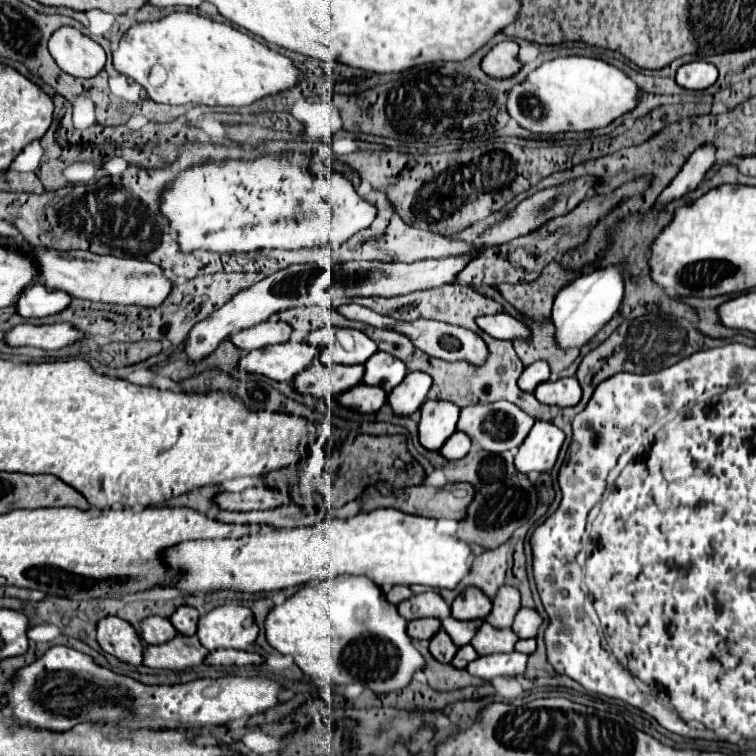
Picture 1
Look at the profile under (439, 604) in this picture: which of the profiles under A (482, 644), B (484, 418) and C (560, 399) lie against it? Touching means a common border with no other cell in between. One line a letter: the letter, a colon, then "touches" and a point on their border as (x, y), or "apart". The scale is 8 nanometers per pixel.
A: apart
B: apart
C: apart

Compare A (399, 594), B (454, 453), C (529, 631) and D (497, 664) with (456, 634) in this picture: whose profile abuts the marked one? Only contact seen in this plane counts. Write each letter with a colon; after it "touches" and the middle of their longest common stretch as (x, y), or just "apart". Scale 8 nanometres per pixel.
A: apart
B: apart
C: apart
D: apart

